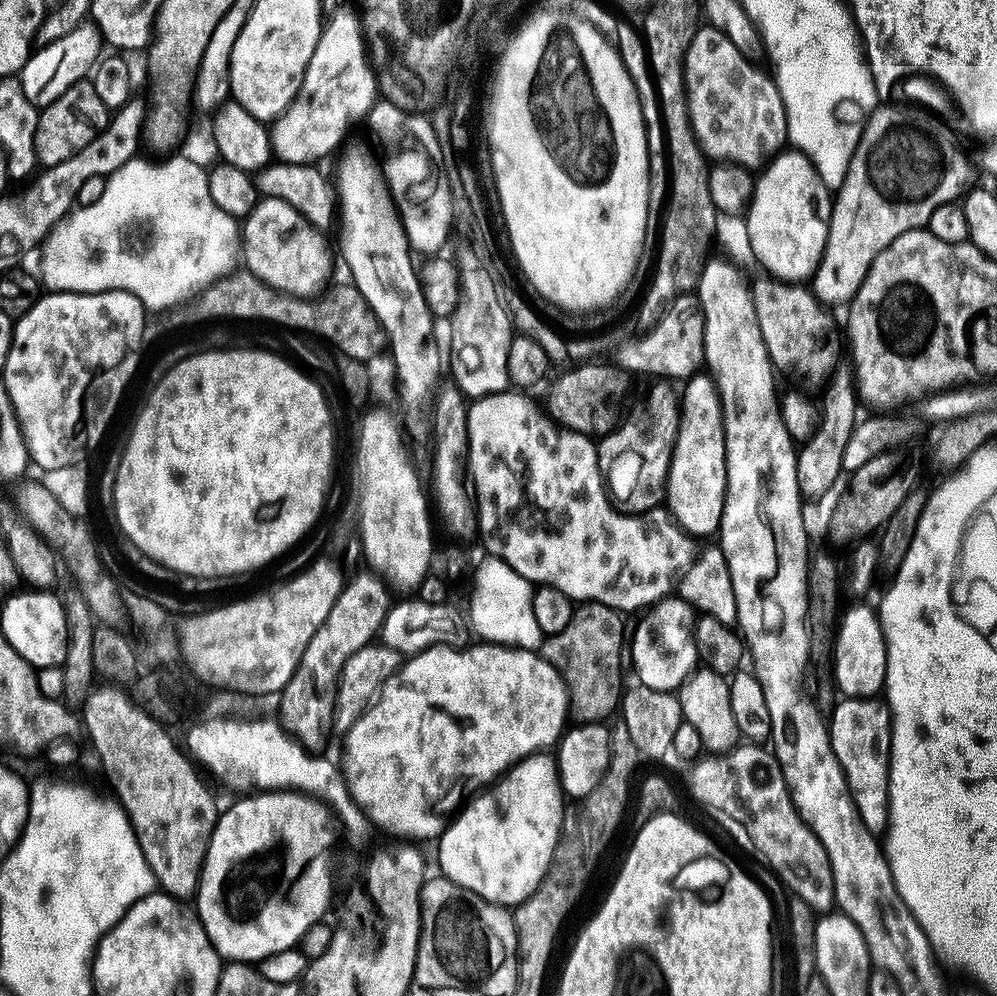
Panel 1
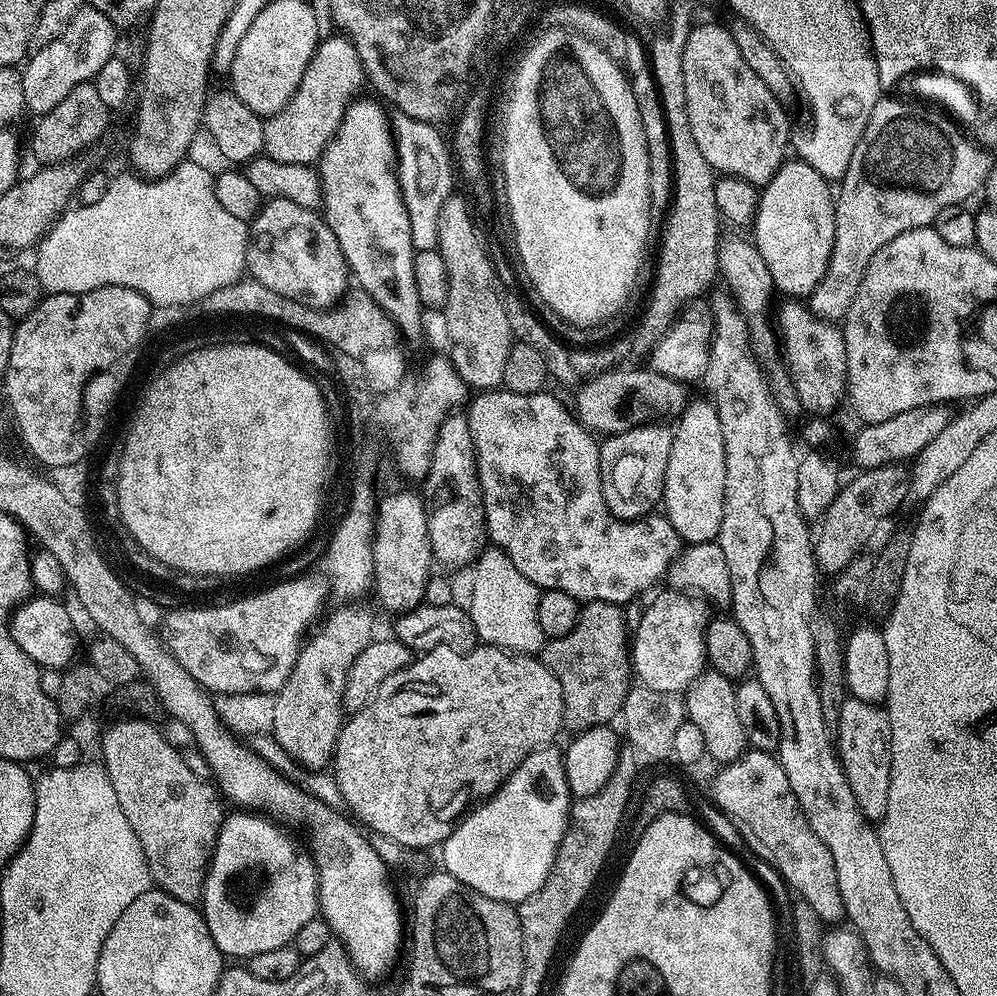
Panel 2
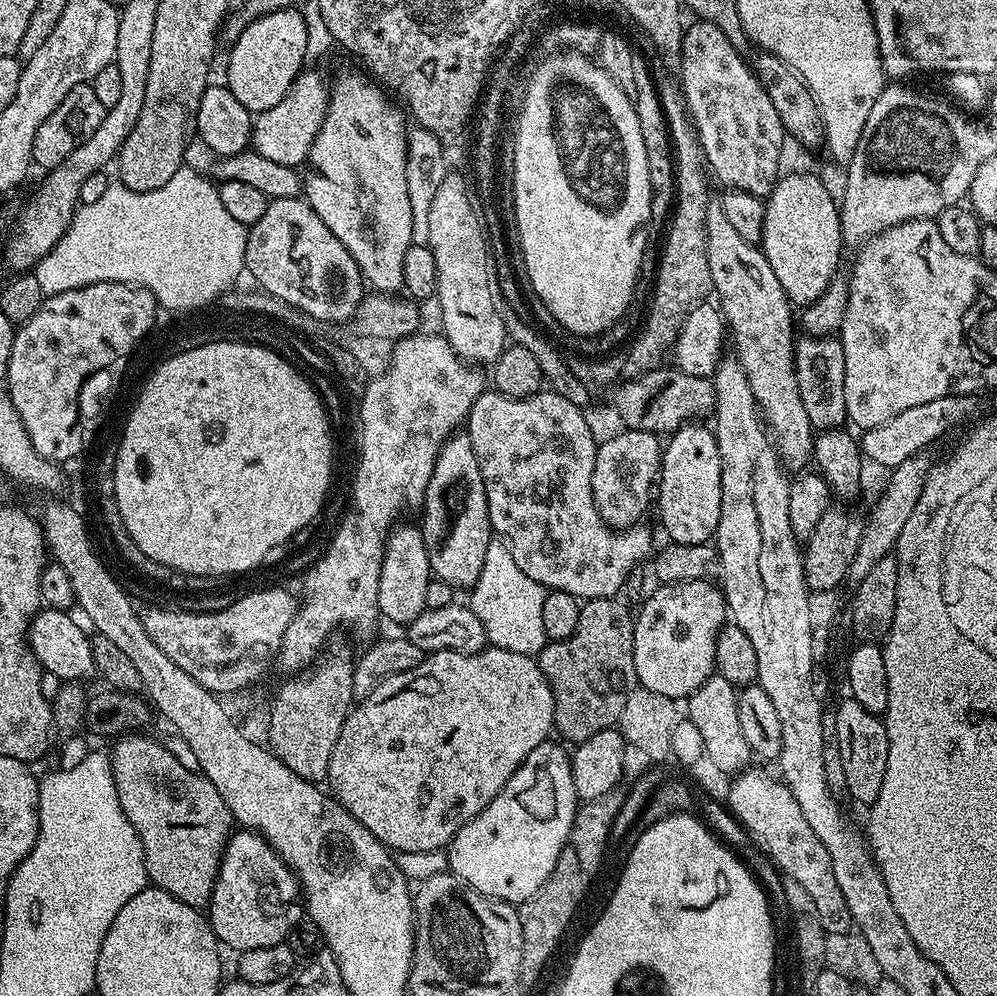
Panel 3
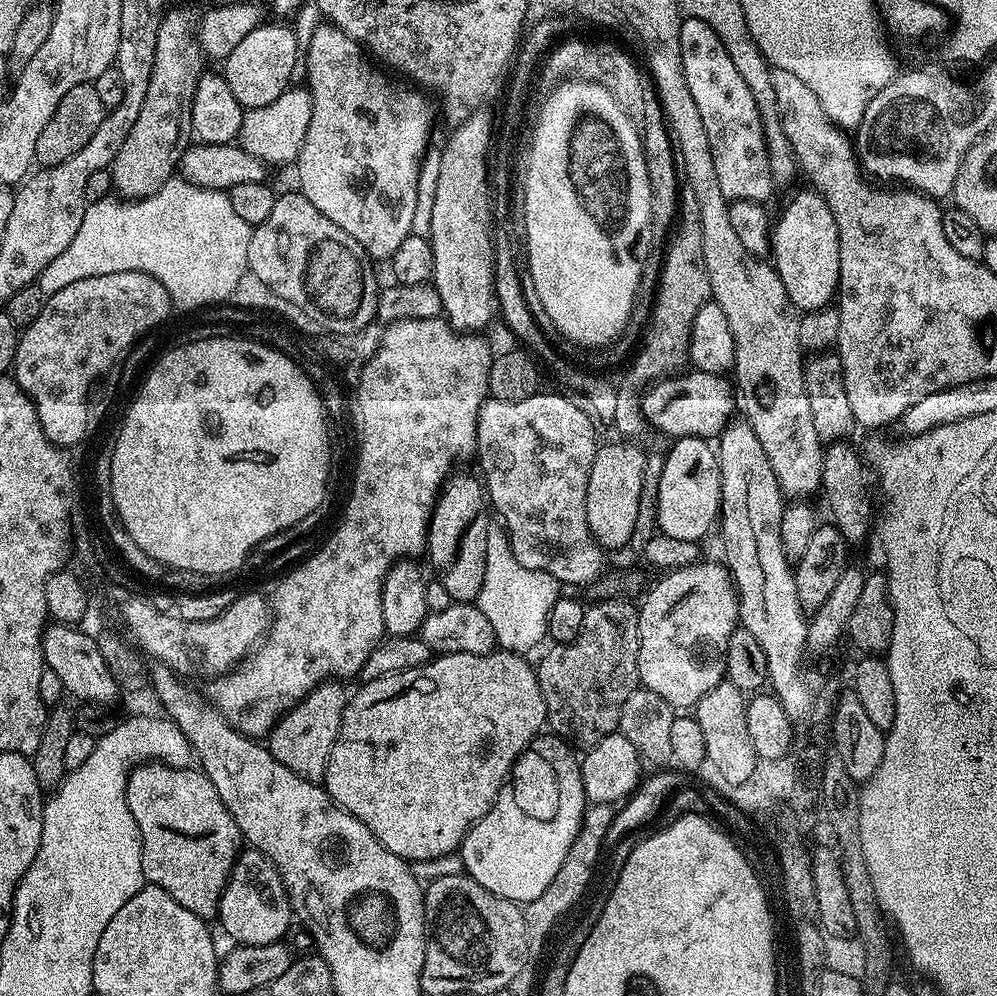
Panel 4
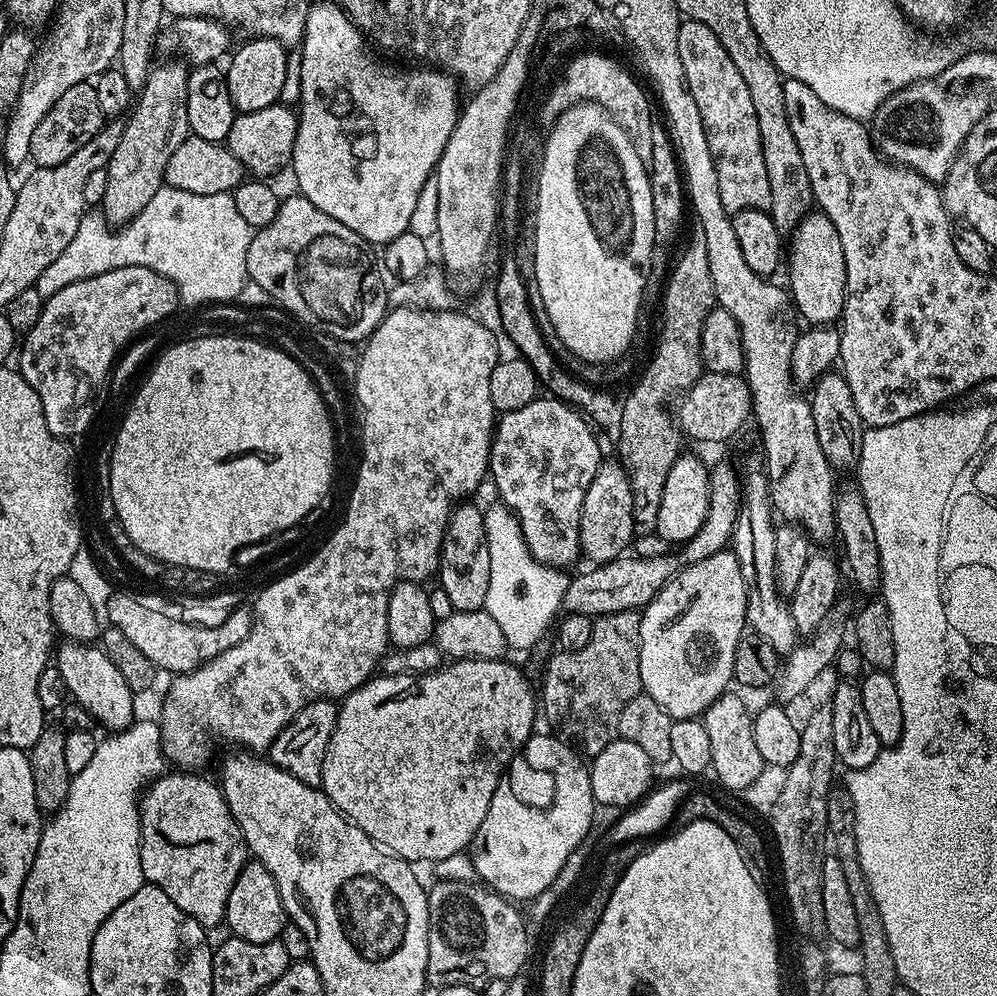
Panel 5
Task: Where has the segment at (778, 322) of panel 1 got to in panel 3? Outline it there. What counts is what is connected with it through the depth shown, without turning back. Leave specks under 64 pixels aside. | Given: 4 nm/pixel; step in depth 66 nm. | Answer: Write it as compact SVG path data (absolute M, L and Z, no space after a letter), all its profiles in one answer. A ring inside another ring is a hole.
M801 335L796 341L794 370L798 378L798 394L802 398L802 407L806 409L806 418L810 418L813 429L841 427L848 420L846 410L846 358L842 346L835 335Z

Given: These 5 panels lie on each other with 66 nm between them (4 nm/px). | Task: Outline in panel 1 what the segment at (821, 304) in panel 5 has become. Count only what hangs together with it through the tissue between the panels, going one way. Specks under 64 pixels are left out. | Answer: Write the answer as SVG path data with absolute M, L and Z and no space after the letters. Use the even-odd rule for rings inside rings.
M784 150L769 159L763 169L764 177L756 180L752 202L748 206L746 239L755 263L765 268L767 275L785 282L808 282L816 275L820 260L824 257L828 241L828 219L832 213L833 193L818 178L818 170L795 150Z

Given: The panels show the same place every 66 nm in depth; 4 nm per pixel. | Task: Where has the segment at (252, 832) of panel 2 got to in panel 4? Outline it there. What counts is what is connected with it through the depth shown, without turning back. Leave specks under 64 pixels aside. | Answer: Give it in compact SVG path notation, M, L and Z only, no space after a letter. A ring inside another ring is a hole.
M244 850L239 853L232 867L232 873L220 895L220 910L218 921L224 927L224 932L230 939L236 940L237 945L242 944L274 944L287 937L289 928L293 927L294 917L292 903L288 900L288 891L284 889L282 878L274 865L266 857L255 850Z

